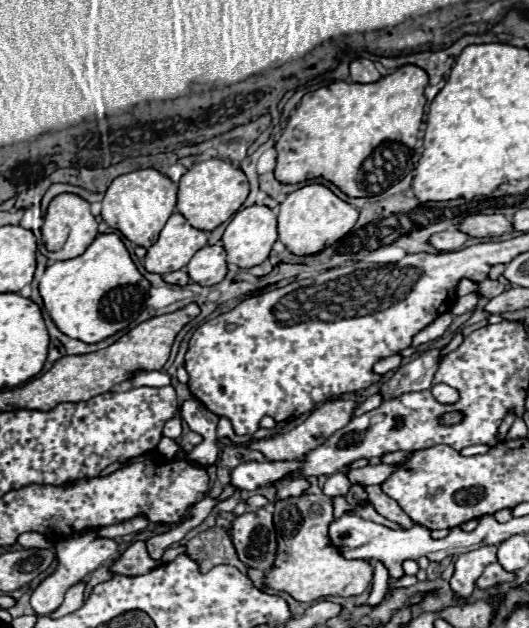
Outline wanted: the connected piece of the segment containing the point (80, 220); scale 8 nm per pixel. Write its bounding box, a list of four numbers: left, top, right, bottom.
[42,194,98,262]

